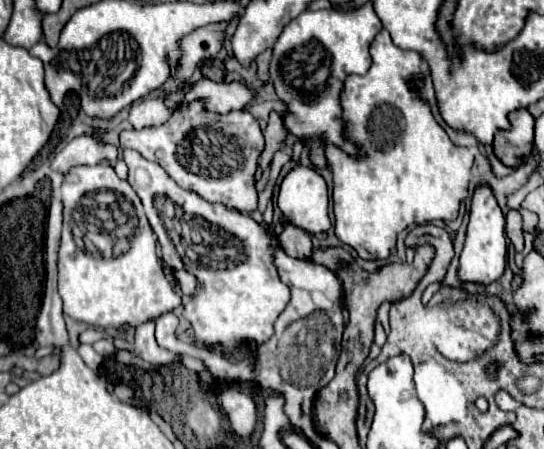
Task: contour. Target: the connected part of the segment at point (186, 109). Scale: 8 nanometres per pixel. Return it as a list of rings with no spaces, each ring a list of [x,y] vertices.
[[[182,102],[160,126],[124,130],[120,134],[120,146],[154,160],[180,188],[192,190],[208,202],[222,202],[242,214],[258,208],[254,174],[264,150],[264,134],[258,120],[246,108],[216,114],[216,110],[208,110],[204,102]]]

